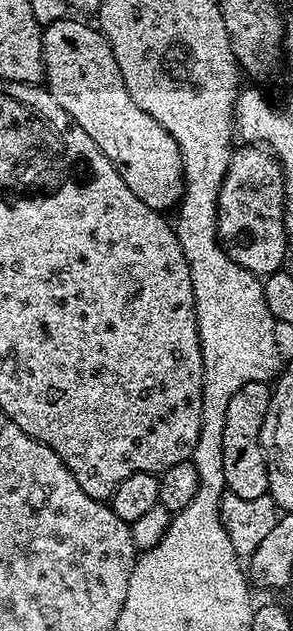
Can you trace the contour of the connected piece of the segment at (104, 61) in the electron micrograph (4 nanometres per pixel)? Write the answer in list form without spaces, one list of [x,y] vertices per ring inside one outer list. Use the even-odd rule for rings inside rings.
[[[68,16],[56,22],[46,23],[43,32],[43,68],[45,71],[45,86],[52,96],[73,116],[85,132],[101,148],[101,152],[117,168],[121,180],[129,184],[133,196],[149,208],[160,212],[174,207],[183,197],[183,157],[177,148],[177,140],[149,116],[129,96],[129,88],[125,88],[125,80],[121,76],[121,68],[117,68],[117,60],[111,51],[111,41],[103,35],[102,29],[90,26],[87,22],[78,22],[75,16]]]

